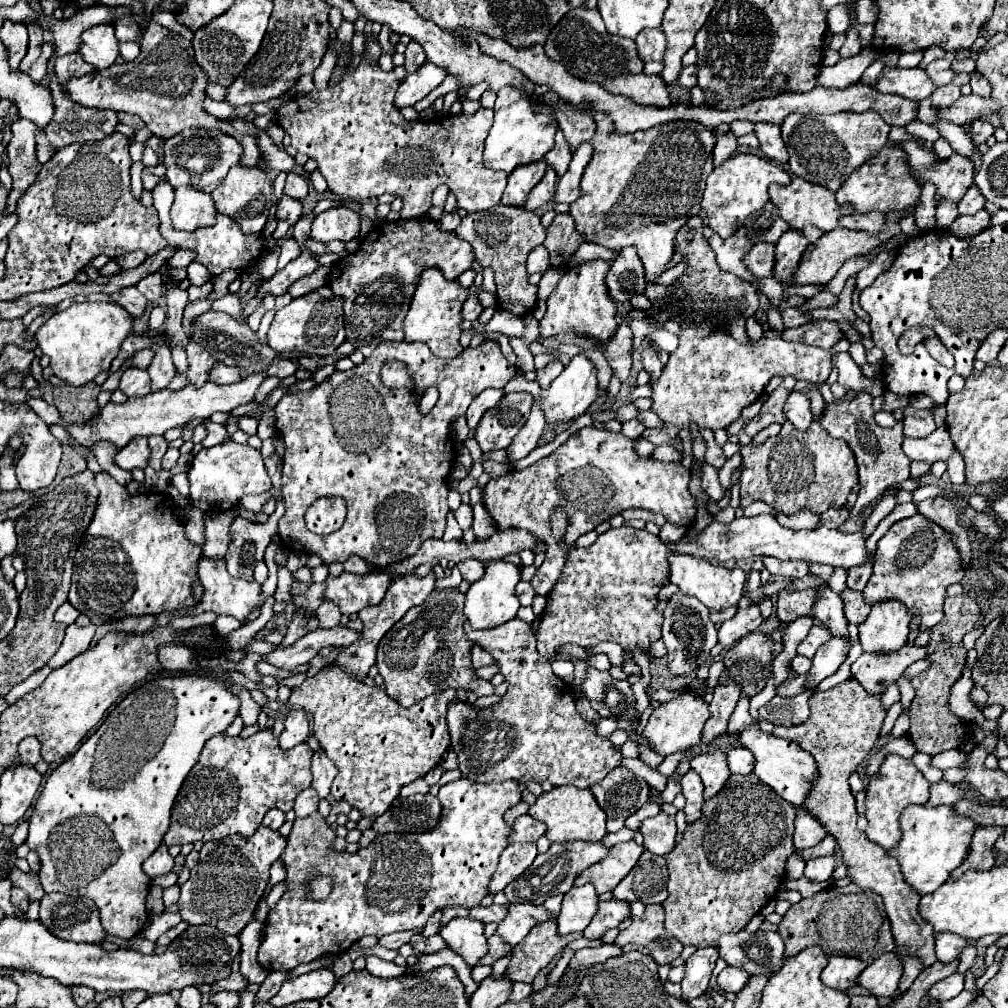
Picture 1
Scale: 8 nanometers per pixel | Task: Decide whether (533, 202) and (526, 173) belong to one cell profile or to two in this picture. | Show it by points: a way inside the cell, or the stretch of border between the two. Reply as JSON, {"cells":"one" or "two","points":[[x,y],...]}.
{"cells":"two","points":[[524,206],[531,190],[541,182],[543,176],[548,172],[548,166]]}

